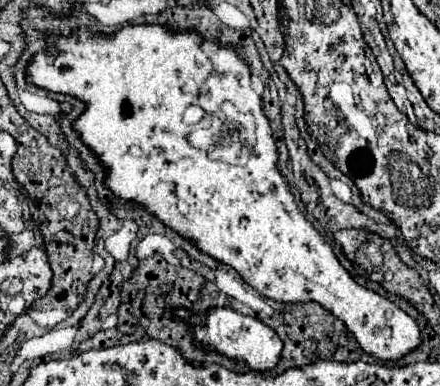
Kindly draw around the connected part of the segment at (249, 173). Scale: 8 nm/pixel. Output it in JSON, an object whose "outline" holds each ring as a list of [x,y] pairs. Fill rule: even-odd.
{"outline":[[[139,24],[139,26],[123,26],[121,30],[117,30],[115,34],[103,34],[91,28],[75,28],[71,30],[69,36],[63,34],[43,34],[45,36],[45,44],[47,48],[33,54],[29,66],[25,68],[25,80],[41,90],[47,92],[55,92],[55,94],[69,94],[75,96],[77,100],[85,102],[85,112],[73,122],[73,130],[79,134],[81,142],[93,150],[93,154],[97,156],[99,164],[105,168],[105,186],[117,196],[117,198],[127,198],[131,202],[137,202],[143,210],[147,210],[151,216],[159,218],[167,228],[175,230],[181,238],[189,240],[197,250],[201,250],[203,254],[209,254],[211,258],[215,258],[221,264],[231,266],[235,272],[241,274],[241,278],[255,288],[261,296],[277,300],[277,302],[317,302],[323,308],[327,308],[331,314],[335,314],[345,326],[347,330],[355,336],[355,340],[359,342],[359,346],[363,348],[365,354],[375,356],[383,362],[395,362],[403,356],[407,356],[409,352],[417,350],[423,340],[421,340],[421,328],[419,324],[407,314],[403,312],[395,302],[391,302],[389,298],[367,290],[365,286],[359,286],[349,272],[341,266],[341,262],[335,258],[331,246],[323,240],[323,236],[311,226],[311,222],[301,214],[295,196],[291,194],[291,188],[287,184],[287,180],[283,178],[277,160],[279,160],[279,150],[277,144],[273,140],[273,130],[269,126],[269,120],[263,112],[263,100],[259,94],[255,94],[251,90],[251,70],[249,64],[239,56],[237,46],[235,44],[221,44],[217,40],[205,40],[197,30],[171,30],[167,26],[159,26],[159,24]],[[223,102],[231,102],[239,112],[241,118],[237,120],[227,120],[227,116],[221,112],[221,104]],[[191,106],[199,106],[205,116],[197,122],[197,124],[187,124],[185,122],[185,112]],[[209,138],[217,138],[213,144],[209,144]]]}

